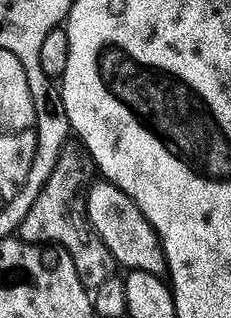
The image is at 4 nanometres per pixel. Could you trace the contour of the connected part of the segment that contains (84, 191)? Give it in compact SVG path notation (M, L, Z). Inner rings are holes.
M65 144L61 149L52 174L46 179L38 199L26 211L18 230L19 240L29 241L31 245L54 245L64 249L74 259L84 288L93 291L108 277L117 272L116 260L110 255L106 243L92 229L88 218L88 187L94 173L92 157L83 144Z

